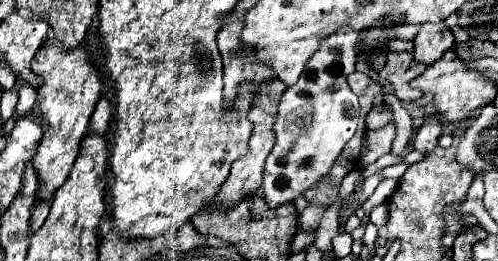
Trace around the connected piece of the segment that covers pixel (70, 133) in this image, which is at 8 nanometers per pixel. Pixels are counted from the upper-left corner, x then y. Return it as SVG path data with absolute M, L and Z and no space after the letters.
M47 41L43 49L35 55L31 65L33 73L43 77L43 85L37 93L37 105L33 105L33 113L43 121L43 139L31 159L33 169L39 179L39 189L35 201L51 201L55 191L65 183L67 175L73 169L73 163L79 155L81 139L87 135L89 119L95 111L95 105L101 97L101 73L95 65L89 65L89 53L79 47L65 51L57 41Z

